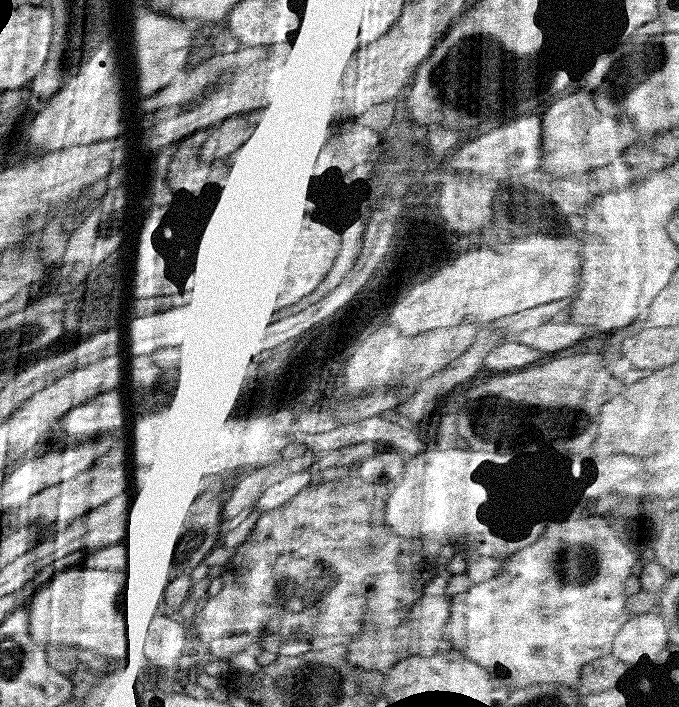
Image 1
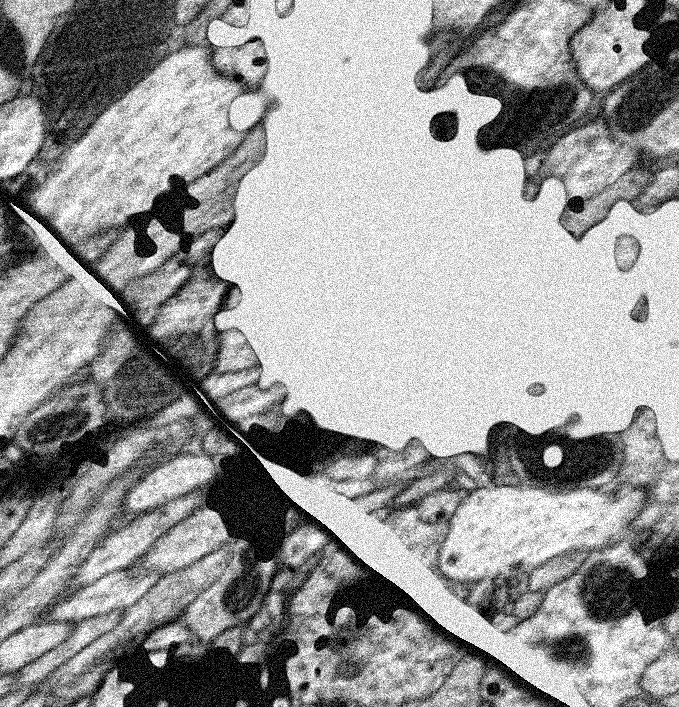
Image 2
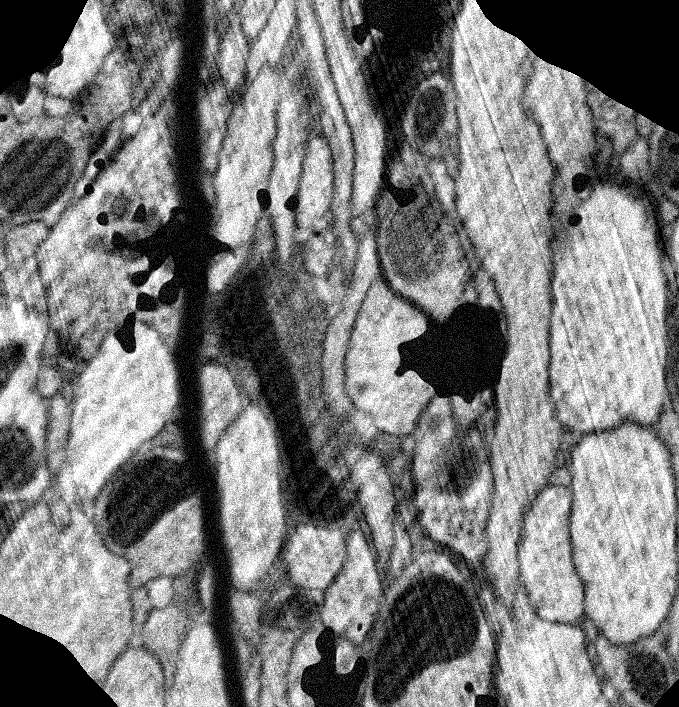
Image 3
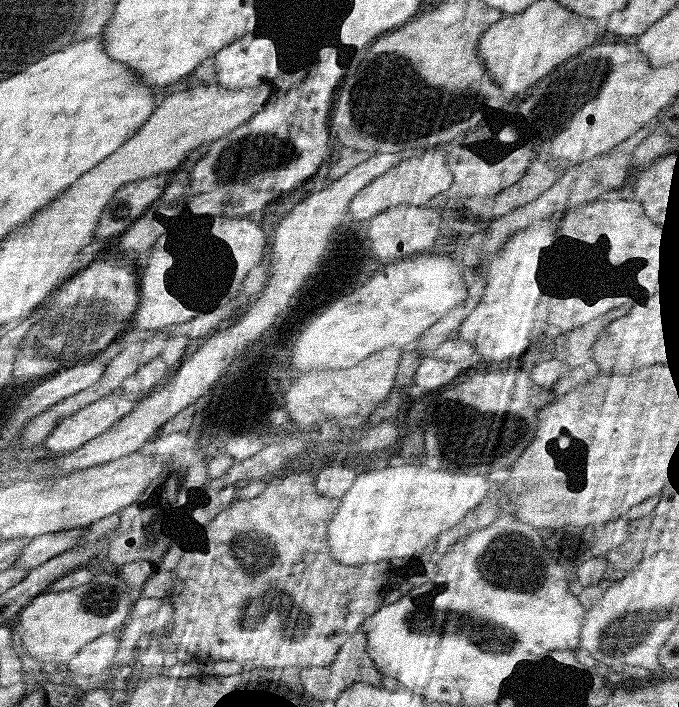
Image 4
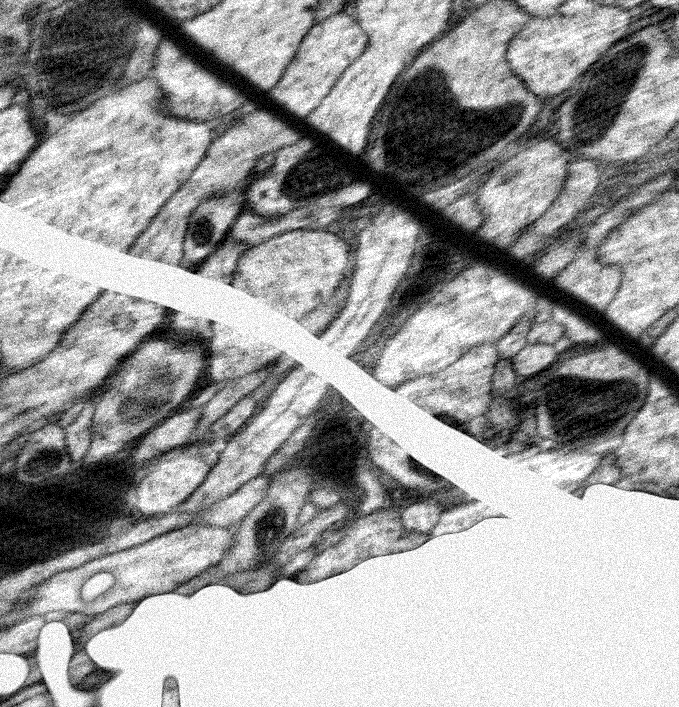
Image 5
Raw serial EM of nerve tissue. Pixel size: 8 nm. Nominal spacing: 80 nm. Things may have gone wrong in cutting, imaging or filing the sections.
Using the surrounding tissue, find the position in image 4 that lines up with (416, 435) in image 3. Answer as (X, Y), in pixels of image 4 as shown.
(250, 210)

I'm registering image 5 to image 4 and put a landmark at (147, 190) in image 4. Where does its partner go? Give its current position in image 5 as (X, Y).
(224, 213)

